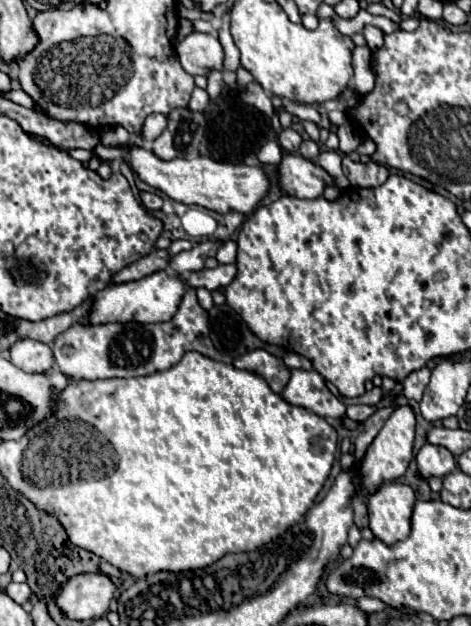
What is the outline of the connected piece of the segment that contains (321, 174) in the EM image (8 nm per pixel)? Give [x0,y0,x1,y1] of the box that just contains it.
[279,156,337,198]

